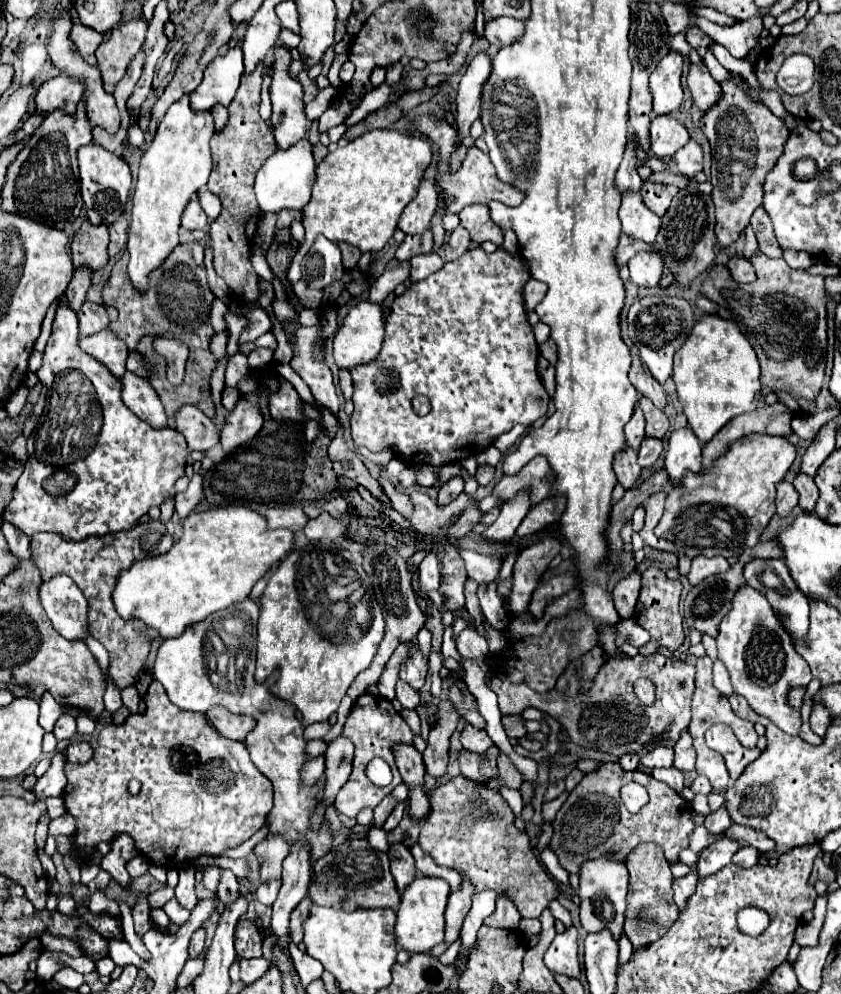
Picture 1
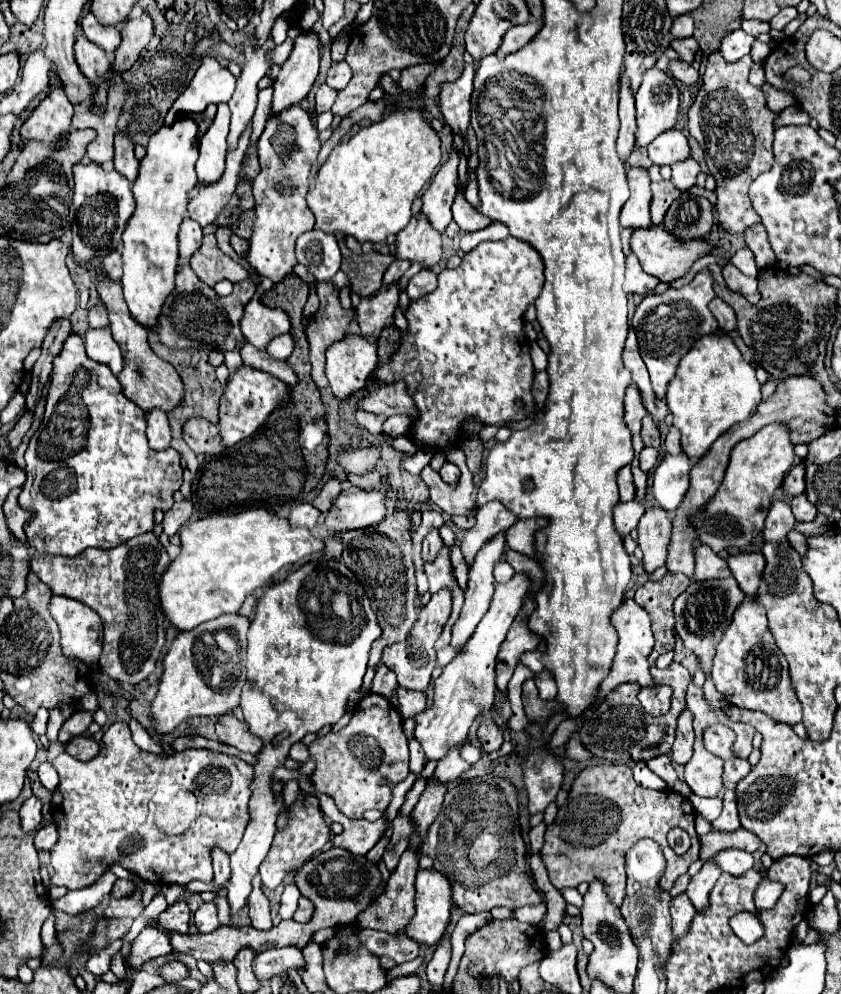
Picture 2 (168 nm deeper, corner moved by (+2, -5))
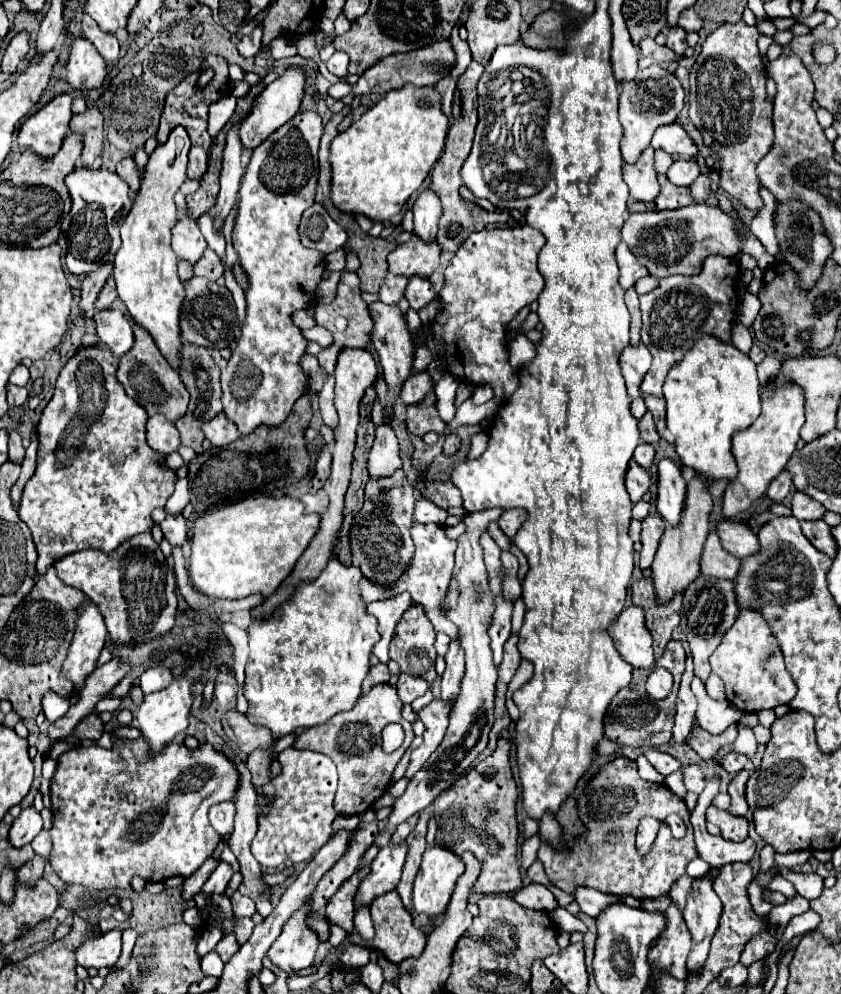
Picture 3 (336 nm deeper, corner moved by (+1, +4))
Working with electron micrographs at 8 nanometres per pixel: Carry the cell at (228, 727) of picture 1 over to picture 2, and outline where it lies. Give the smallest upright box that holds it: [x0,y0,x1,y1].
[216,714,262,754]

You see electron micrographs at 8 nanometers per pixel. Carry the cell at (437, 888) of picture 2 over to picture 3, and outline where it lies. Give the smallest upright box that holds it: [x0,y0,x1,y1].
[413,845,463,917]

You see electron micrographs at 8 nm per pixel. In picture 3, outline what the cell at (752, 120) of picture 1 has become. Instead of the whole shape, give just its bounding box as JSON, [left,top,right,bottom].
[689,19,773,211]

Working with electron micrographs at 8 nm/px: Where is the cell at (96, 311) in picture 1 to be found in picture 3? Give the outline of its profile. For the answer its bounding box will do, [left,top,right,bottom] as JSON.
[95,275,117,309]

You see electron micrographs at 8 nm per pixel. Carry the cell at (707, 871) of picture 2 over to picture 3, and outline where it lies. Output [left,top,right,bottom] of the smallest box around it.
[683,875,721,971]

